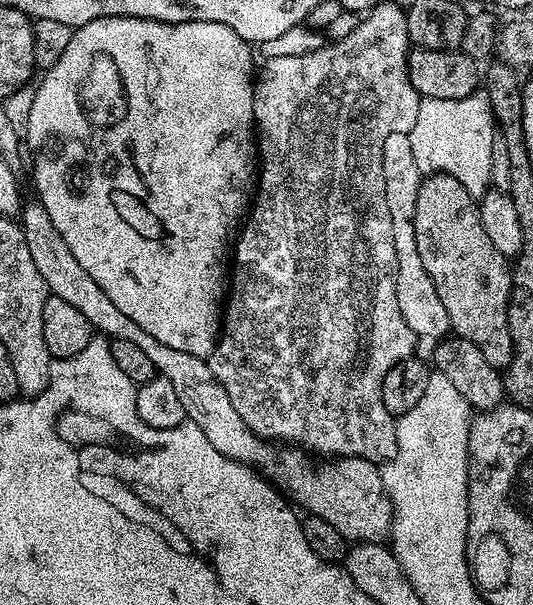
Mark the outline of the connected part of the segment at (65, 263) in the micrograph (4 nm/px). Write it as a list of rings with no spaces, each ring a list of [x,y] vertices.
[[[26,206],[19,216],[19,224],[26,237],[32,260],[46,283],[48,294],[63,297],[63,301],[79,309],[79,313],[83,313],[83,317],[87,317],[87,321],[93,326],[94,332],[109,339],[122,339],[139,345],[139,349],[143,349],[143,353],[147,353],[147,357],[155,361],[157,374],[167,377],[167,381],[175,385],[175,393],[179,393],[179,401],[183,401],[188,422],[199,425],[207,441],[211,441],[211,445],[215,445],[219,453],[256,469],[282,492],[289,491],[288,498],[298,508],[306,507],[304,510],[308,514],[323,517],[323,521],[335,525],[335,529],[339,529],[339,533],[343,533],[343,537],[350,544],[379,543],[390,538],[393,529],[393,506],[385,491],[381,467],[378,464],[372,463],[370,459],[346,455],[336,461],[322,462],[325,463],[322,467],[316,467],[309,463],[310,456],[304,450],[260,439],[254,431],[247,429],[243,417],[239,417],[235,405],[231,405],[227,389],[219,385],[206,360],[191,357],[191,353],[179,353],[179,349],[171,349],[170,346],[163,345],[163,341],[151,337],[151,333],[135,325],[135,321],[131,321],[127,313],[122,313],[115,306],[115,301],[111,301],[111,297],[107,297],[107,293],[103,293],[103,289],[95,285],[95,277],[91,277],[91,273],[87,273],[87,269],[83,269],[79,261],[75,261],[71,249],[67,249],[67,241],[59,237],[59,229],[55,229],[44,207]]]

